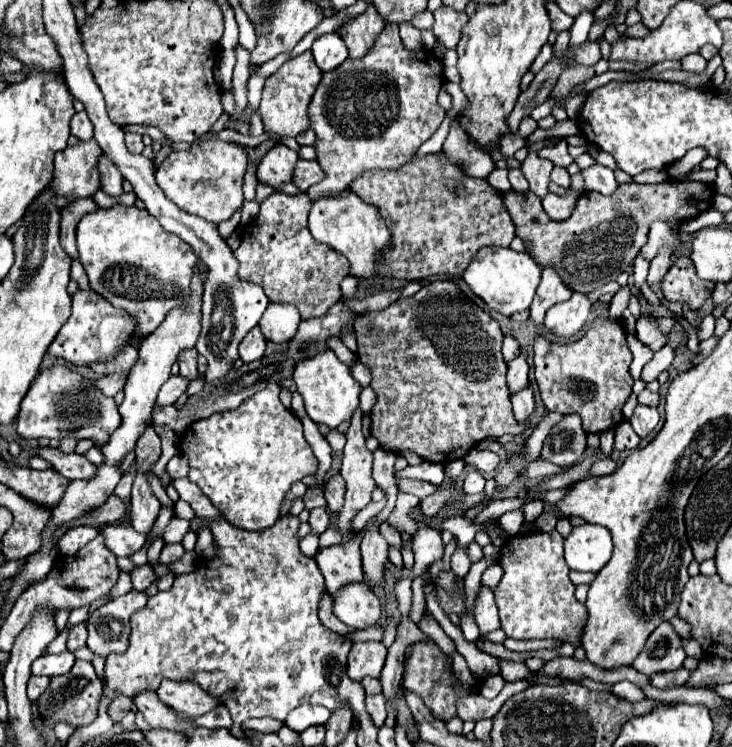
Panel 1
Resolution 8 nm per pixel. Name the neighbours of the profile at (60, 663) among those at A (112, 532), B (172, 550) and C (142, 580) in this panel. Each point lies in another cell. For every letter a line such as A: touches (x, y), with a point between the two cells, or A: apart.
A: apart
B: apart
C: apart

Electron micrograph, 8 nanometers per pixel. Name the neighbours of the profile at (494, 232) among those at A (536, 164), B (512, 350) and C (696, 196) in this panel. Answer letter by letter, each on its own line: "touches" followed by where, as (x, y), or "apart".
A: apart
B: apart
C: touches (508, 214)

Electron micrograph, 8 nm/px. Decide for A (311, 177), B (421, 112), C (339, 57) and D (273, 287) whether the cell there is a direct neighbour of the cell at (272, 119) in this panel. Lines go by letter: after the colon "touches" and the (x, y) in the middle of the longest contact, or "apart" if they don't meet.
A: apart
B: touches (310, 101)
C: touches (314, 61)
D: apart

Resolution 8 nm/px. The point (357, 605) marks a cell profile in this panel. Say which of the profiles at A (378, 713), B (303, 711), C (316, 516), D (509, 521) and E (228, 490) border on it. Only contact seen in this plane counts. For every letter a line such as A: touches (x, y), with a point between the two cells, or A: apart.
A: apart
B: apart
C: apart
D: apart
E: apart

